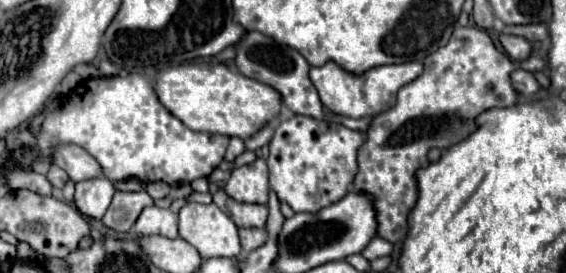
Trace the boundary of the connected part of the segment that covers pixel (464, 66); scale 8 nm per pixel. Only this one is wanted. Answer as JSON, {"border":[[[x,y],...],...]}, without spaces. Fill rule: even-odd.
{"border":[[[457,27],[449,43],[425,57],[423,65],[423,75],[399,89],[397,105],[373,117],[357,157],[359,173],[353,189],[373,197],[377,237],[389,243],[403,241],[407,233],[407,215],[417,201],[415,171],[429,163],[427,151],[465,139],[475,129],[479,113],[489,107],[509,107],[519,99],[509,79],[513,61],[497,51],[491,37],[477,27]]]}

